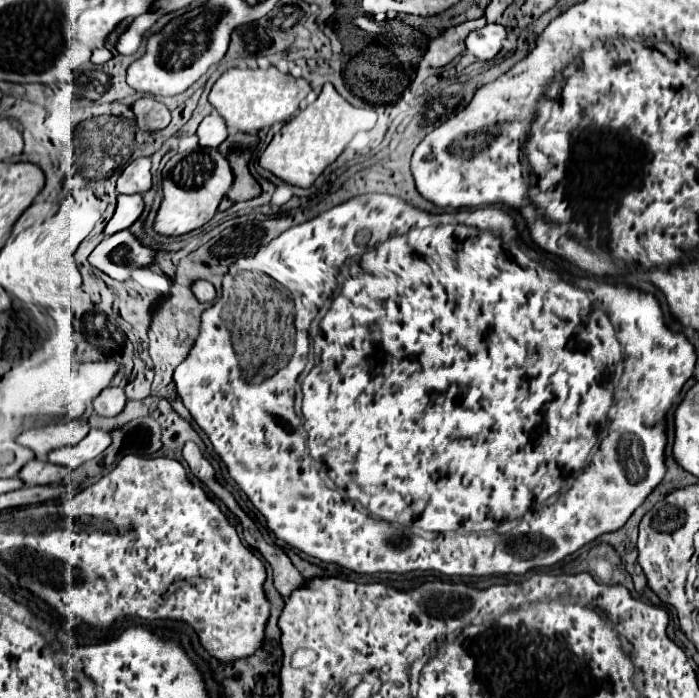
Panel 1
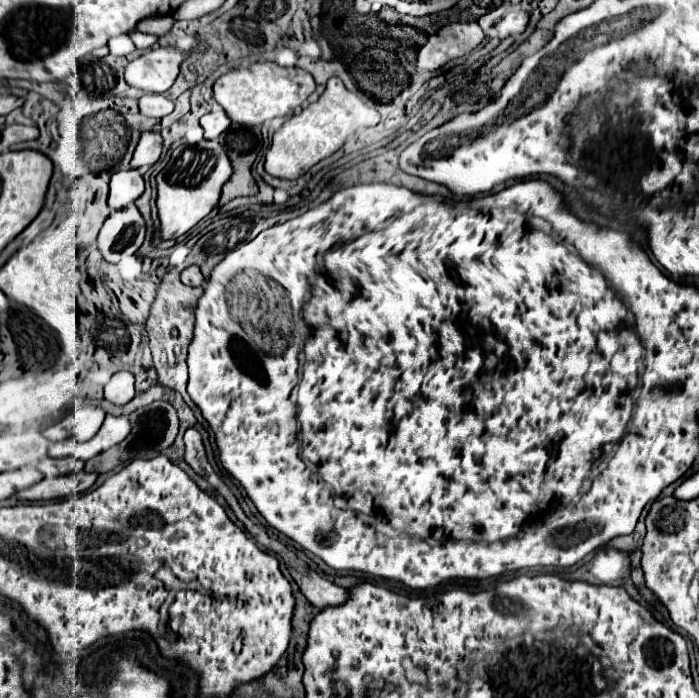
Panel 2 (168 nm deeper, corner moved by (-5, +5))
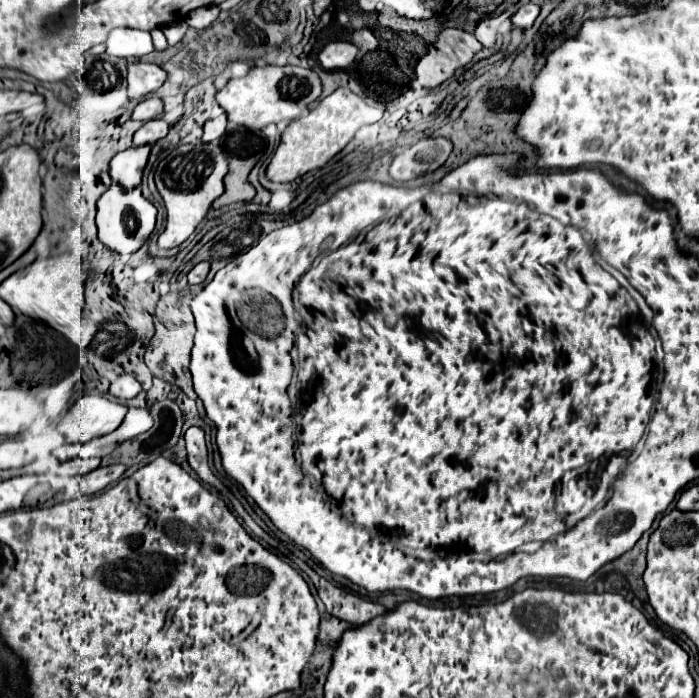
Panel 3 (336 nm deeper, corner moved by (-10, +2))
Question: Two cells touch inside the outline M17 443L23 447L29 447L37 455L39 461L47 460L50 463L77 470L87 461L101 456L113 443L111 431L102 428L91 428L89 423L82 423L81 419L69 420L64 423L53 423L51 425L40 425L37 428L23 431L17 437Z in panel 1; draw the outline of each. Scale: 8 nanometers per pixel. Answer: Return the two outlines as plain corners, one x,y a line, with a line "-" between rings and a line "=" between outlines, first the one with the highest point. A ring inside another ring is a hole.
81,419
69,420
64,423
40,425
29,431
23,431
17,437
17,443
23,447
29,447
39,461
44,461
53,449
76,445
90,431
89,423
82,423
=
91,428
91,431
76,445
53,449
47,456
47,461
57,465
68,467
70,470
77,470
87,461
94,460
101,456
113,443
111,431
102,428

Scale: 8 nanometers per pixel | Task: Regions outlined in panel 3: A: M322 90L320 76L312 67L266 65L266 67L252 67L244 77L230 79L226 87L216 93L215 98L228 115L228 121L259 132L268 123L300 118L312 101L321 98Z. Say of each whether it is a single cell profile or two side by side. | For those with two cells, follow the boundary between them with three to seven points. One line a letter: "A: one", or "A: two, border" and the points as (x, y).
A: one

